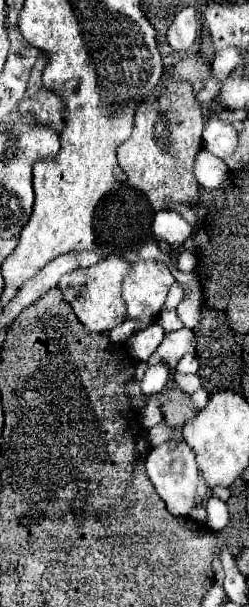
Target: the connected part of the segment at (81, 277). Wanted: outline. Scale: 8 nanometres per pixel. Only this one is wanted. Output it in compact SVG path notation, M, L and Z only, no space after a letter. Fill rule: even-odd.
M113 255L87 269L77 269L77 271L61 277L59 289L63 293L63 299L73 307L73 311L79 317L79 321L83 323L83 327L89 329L91 333L111 331L113 327L121 325L127 319L127 307L121 297L121 283L123 283L125 275L129 273L129 269L131 269L131 263L127 263L123 257Z

